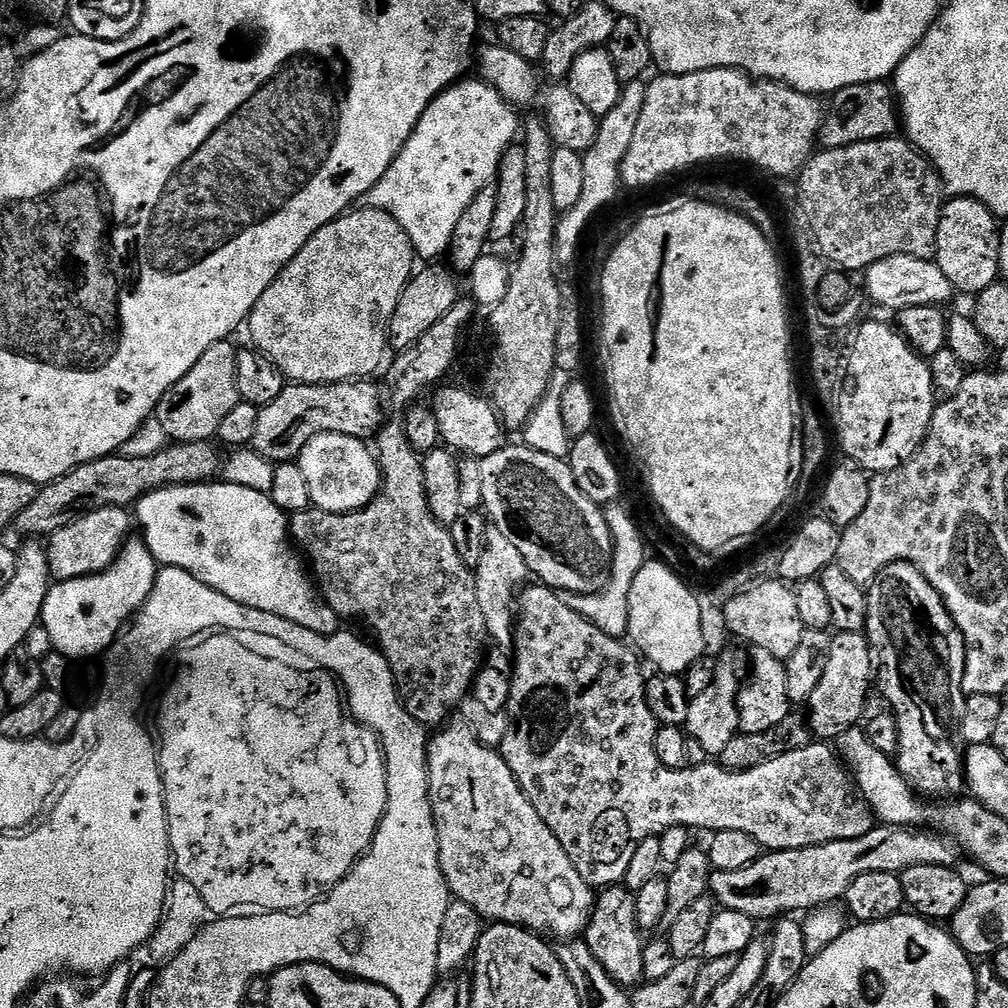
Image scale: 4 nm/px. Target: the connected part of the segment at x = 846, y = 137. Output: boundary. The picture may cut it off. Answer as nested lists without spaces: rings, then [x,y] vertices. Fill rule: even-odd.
[[[879,80],[846,86],[831,93],[820,122],[818,144],[821,149],[841,148],[858,142],[887,140],[898,132],[898,97],[891,83]],[[897,128],[897,132],[896,132]]]

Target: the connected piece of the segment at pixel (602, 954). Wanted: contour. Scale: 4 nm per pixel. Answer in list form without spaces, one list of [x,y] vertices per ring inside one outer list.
[[[623,886],[605,888],[597,895],[592,917],[582,933],[584,945],[594,954],[606,974],[625,990],[632,990],[644,980],[642,954],[646,943],[636,917],[636,896]]]

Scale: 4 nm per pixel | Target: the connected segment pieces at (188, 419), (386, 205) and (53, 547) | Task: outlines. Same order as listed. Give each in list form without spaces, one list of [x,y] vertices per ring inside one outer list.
[[[231,339],[214,342],[214,346],[210,346],[210,350],[206,350],[206,354],[202,354],[202,358],[190,366],[190,374],[186,374],[186,378],[178,378],[178,382],[174,382],[174,386],[162,394],[154,418],[162,424],[162,430],[166,430],[169,441],[177,444],[211,441],[226,414],[230,414],[230,410],[242,402],[236,382],[238,348],[232,343]]]
[[[479,78],[461,79],[439,92],[420,115],[415,130],[394,158],[390,170],[364,196],[363,203],[369,208],[377,208],[394,218],[412,243],[413,253],[424,262],[436,262],[439,256],[447,253],[448,246],[454,238],[454,226],[466,214],[466,206],[478,194],[478,190],[493,183],[500,168],[500,159],[504,151],[517,139],[517,109],[508,104],[485,80]]]
[[[99,508],[93,512],[85,512],[74,522],[62,526],[62,530],[46,540],[51,579],[59,582],[105,571],[129,539],[128,527],[133,527],[133,524],[134,520],[128,508]]]

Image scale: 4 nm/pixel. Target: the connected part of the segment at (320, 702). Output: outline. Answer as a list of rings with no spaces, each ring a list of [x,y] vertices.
[[[208,634],[199,642],[193,643],[192,648],[180,660],[177,666],[177,676],[168,684],[168,689],[164,692],[164,697],[160,700],[160,740],[158,736],[158,761],[160,778],[164,787],[164,809],[168,815],[168,841],[172,847],[172,858],[174,861],[174,872],[189,887],[194,888],[198,893],[202,894],[202,898],[206,902],[209,913],[215,914],[217,917],[223,918],[229,914],[235,913],[237,910],[259,910],[260,912],[298,912],[309,908],[311,904],[315,904],[317,900],[327,897],[332,889],[338,886],[338,882],[342,882],[348,877],[348,873],[352,871],[352,867],[360,861],[360,857],[372,847],[372,839],[378,830],[378,826],[384,817],[384,811],[388,805],[388,787],[386,786],[386,770],[384,769],[384,749],[380,746],[380,741],[375,732],[371,732],[369,728],[365,728],[363,724],[357,722],[346,711],[345,701],[342,699],[341,689],[338,687],[337,681],[331,675],[325,674],[320,670],[312,670],[316,672],[303,672],[300,668],[291,668],[288,664],[283,664],[280,660],[271,660],[268,656],[259,656],[256,652],[251,652],[244,644],[239,644],[237,637],[232,634]]]

